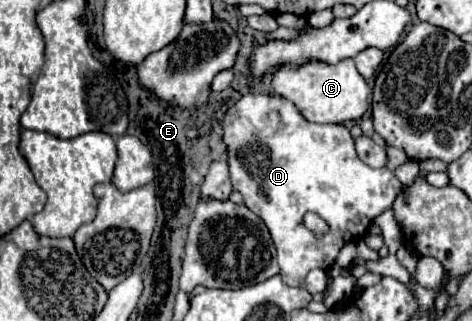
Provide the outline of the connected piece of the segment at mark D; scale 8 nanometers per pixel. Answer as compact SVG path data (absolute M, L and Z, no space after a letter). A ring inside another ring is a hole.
M247 94L231 106L223 120L223 142L227 146L233 190L241 192L245 206L269 228L277 248L281 278L289 286L301 286L307 272L313 268L329 270L341 246L357 236L361 238L373 218L387 210L403 188L391 170L369 168L363 160L359 160L347 126L307 122L289 100L277 94ZM305 212L317 212L329 222L329 232L323 238L315 238L315 234L303 226Z

